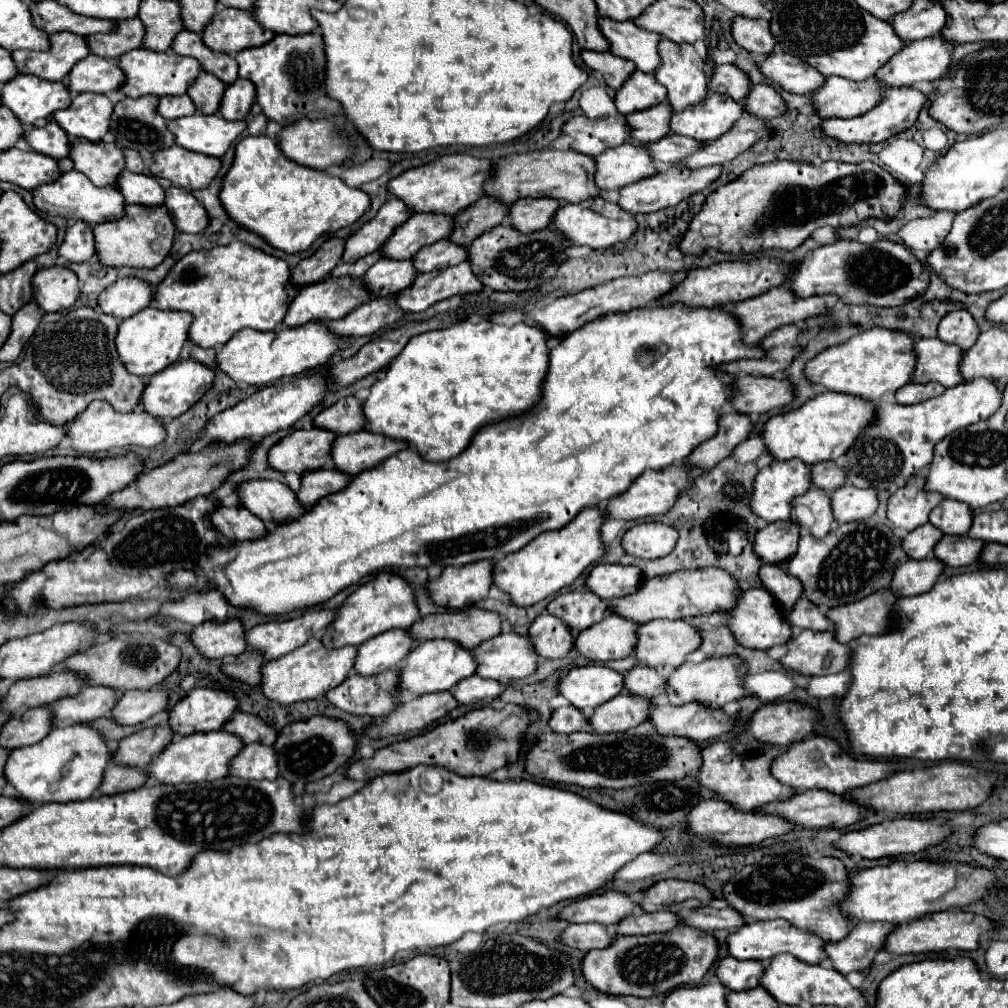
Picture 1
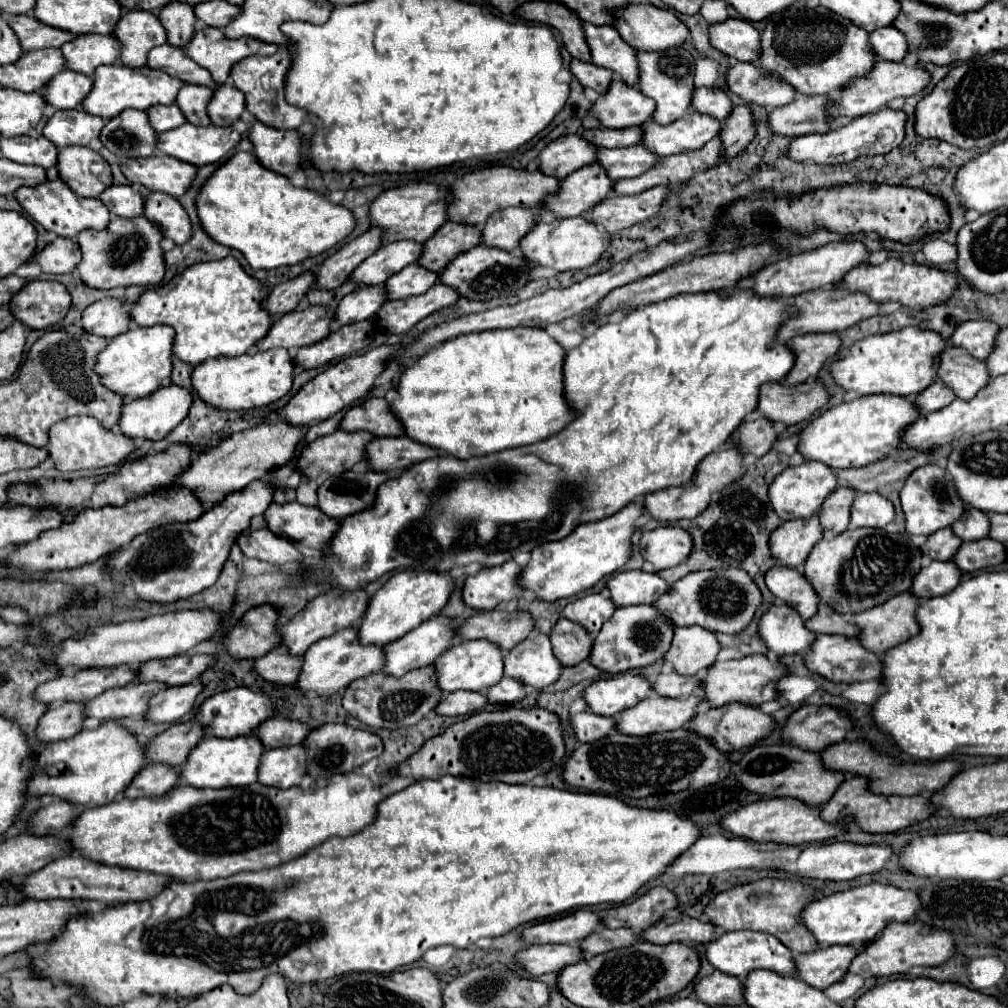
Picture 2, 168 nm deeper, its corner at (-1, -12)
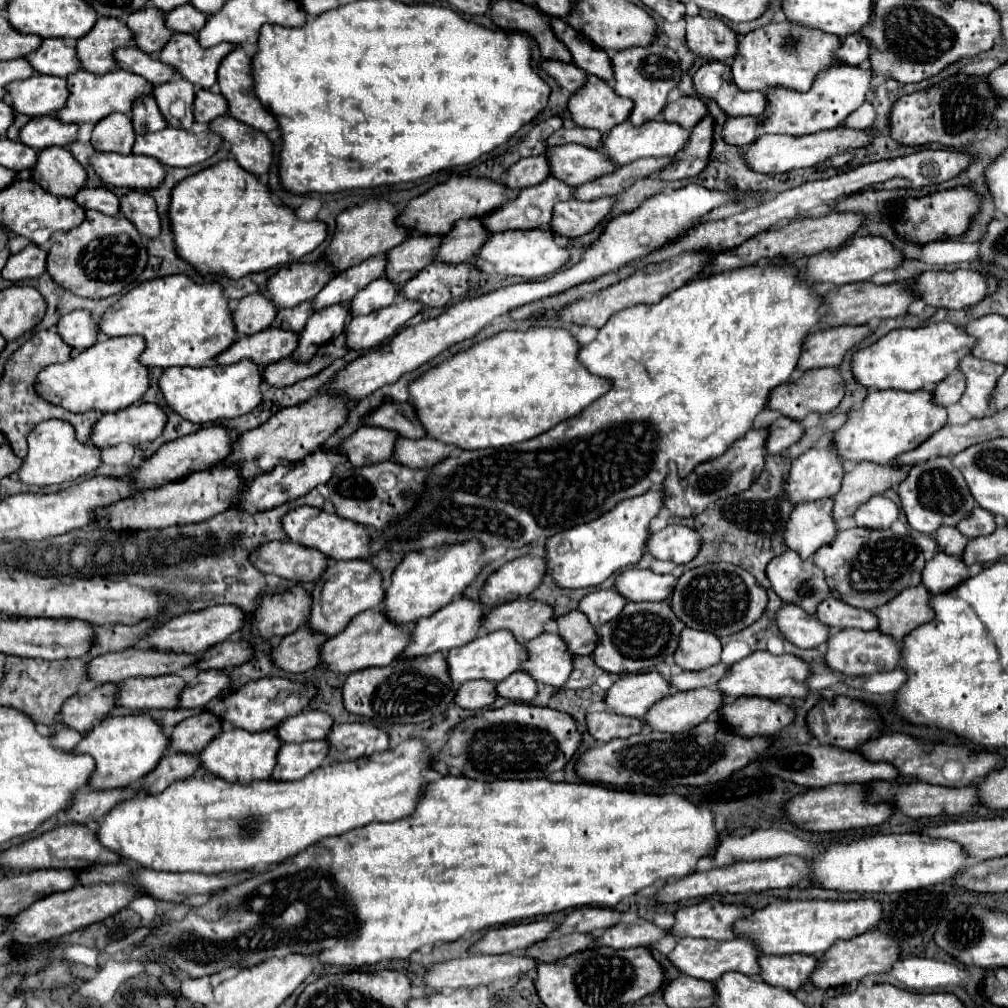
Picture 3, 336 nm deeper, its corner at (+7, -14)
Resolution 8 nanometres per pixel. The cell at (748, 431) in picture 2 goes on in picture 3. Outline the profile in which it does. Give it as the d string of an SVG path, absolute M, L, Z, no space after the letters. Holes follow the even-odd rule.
M777 418L767 426L767 442L765 448L769 454L779 454L783 450L787 450L791 444L799 442L803 434L803 426L801 422L795 422L791 418Z

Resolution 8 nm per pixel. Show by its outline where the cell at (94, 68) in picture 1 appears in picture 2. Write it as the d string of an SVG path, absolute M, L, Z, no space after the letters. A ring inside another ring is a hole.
M61 70L47 82L43 98L49 106L53 106L57 110L77 108L83 102L83 98L87 96L87 92L91 90L91 84L93 84L91 78L87 78L79 72Z

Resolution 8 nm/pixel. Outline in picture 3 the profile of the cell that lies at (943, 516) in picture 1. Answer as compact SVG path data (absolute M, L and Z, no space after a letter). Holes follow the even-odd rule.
M975 508L971 516L963 518L963 522L957 524L957 530L961 534L965 534L967 538L977 538L977 536L989 536L991 532L995 532L995 516L991 516L987 510L983 508Z

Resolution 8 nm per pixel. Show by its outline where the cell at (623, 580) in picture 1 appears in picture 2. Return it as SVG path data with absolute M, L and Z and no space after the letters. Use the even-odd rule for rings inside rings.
M625 570L615 574L607 588L611 600L617 606L635 606L635 604L653 604L663 592L669 590L669 584L659 576L643 570Z

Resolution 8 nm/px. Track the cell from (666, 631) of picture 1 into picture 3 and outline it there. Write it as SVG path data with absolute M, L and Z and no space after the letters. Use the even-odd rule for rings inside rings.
M685 628L675 650L675 664L683 670L705 670L715 666L721 656L721 642L717 636Z

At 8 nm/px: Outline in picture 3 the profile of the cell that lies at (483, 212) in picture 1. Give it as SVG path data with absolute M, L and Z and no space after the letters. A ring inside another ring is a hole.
M409 236L395 250L387 252L387 272L385 276L397 286L405 286L427 264L435 262L441 236Z

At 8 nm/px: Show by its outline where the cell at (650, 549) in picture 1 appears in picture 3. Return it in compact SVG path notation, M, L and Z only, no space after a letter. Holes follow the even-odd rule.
M665 526L647 540L647 550L657 560L687 564L697 556L701 538L693 528L687 526Z

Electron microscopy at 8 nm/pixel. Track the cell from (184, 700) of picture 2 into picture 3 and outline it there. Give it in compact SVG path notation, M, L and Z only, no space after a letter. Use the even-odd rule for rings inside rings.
M199 672L199 676L179 694L179 708L203 708L229 686L227 672Z

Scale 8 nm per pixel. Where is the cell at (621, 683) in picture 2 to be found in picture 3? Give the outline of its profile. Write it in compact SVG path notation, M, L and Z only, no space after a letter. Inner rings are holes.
M639 672L621 676L605 696L609 712L641 718L657 700L669 696L673 688L657 672Z

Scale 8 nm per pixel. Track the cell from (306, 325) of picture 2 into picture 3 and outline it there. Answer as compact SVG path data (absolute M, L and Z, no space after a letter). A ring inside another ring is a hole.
M267 328L251 336L239 336L231 350L219 354L217 364L235 364L243 358L251 358L259 366L267 366L281 358L291 356L299 346L299 334L283 328Z

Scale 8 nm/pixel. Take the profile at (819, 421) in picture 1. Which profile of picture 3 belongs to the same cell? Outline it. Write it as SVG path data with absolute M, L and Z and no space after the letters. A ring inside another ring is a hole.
M871 390L861 408L847 412L845 424L831 434L831 444L845 462L875 462L889 464L891 458L913 450L947 420L947 410L931 402L931 392L899 392Z

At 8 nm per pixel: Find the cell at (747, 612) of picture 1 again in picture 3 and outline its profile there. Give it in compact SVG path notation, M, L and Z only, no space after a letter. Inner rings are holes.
M783 604L775 614L779 634L797 648L815 648L827 642L829 628L817 622L815 616L805 614L795 604Z

